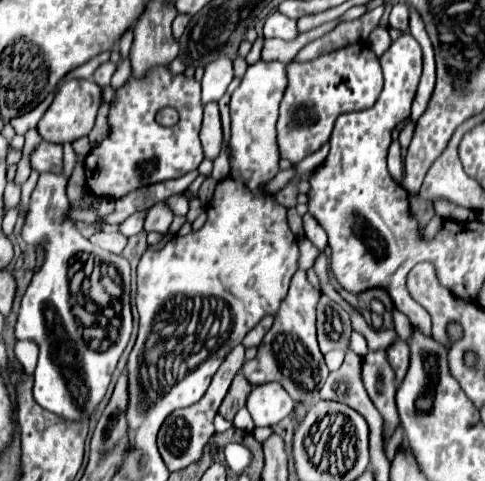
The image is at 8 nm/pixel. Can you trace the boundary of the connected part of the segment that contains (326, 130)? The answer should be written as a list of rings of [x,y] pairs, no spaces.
[[[358,42],[330,54],[322,54],[312,62],[288,64],[288,90],[284,92],[278,118],[280,156],[298,164],[302,158],[320,150],[328,142],[334,122],[344,112],[356,112],[374,106],[382,92],[382,68],[378,56],[366,42]]]

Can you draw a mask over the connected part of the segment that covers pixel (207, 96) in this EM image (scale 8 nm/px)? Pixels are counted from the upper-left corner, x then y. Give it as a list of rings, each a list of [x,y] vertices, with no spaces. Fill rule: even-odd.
[[[216,58],[214,62],[210,62],[202,78],[202,104],[220,100],[232,78],[234,78],[232,58]]]

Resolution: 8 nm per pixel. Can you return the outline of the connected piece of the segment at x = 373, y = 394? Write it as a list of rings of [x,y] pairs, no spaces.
[[[386,350],[368,352],[362,360],[362,382],[364,388],[384,418],[384,430],[392,430],[400,422],[396,412],[396,376],[388,362]]]

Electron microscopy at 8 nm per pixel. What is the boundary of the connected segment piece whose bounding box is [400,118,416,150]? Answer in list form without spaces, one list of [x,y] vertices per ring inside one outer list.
[[[410,118],[410,120],[406,122],[406,126],[400,130],[400,144],[402,144],[402,150],[408,148],[408,144],[410,144],[410,140],[412,140],[412,134],[414,134],[414,126],[416,126],[416,122]]]

